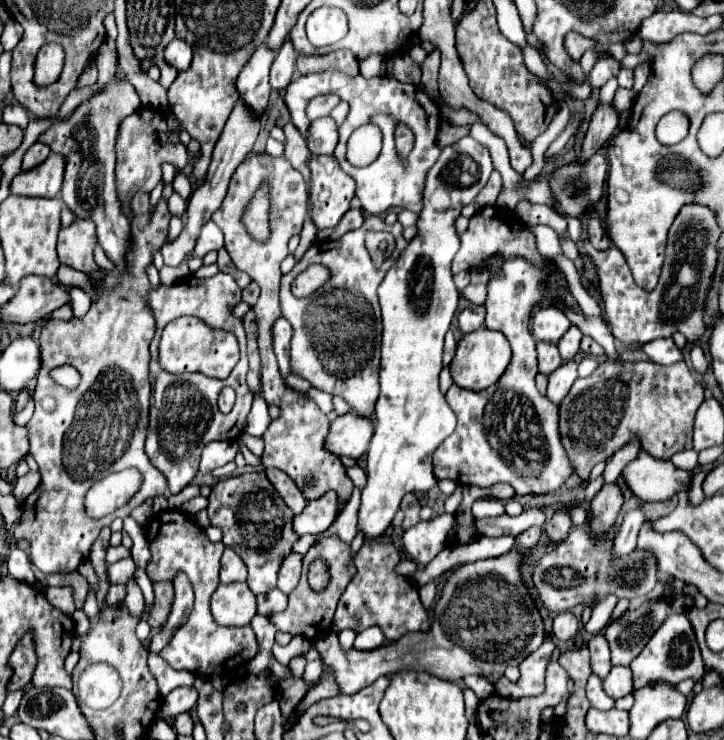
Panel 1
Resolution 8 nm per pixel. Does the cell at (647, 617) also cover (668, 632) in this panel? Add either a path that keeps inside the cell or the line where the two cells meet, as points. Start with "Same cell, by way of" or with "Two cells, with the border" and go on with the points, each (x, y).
Two cells, with the border (630, 666), (633, 659), (638, 657), (639, 653), (643, 651), (649, 639), (654, 635), (654, 632), (665, 622), (666, 616), (670, 611)

